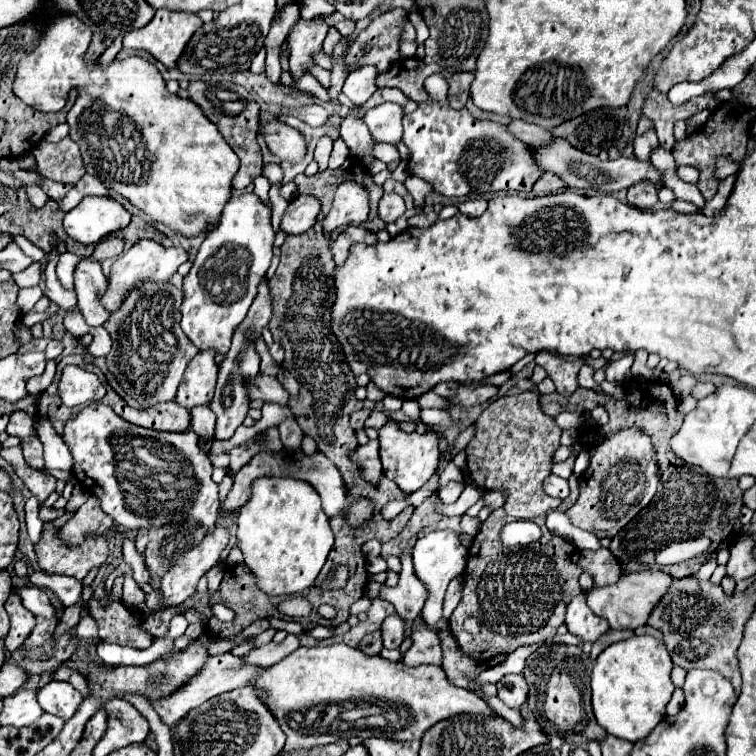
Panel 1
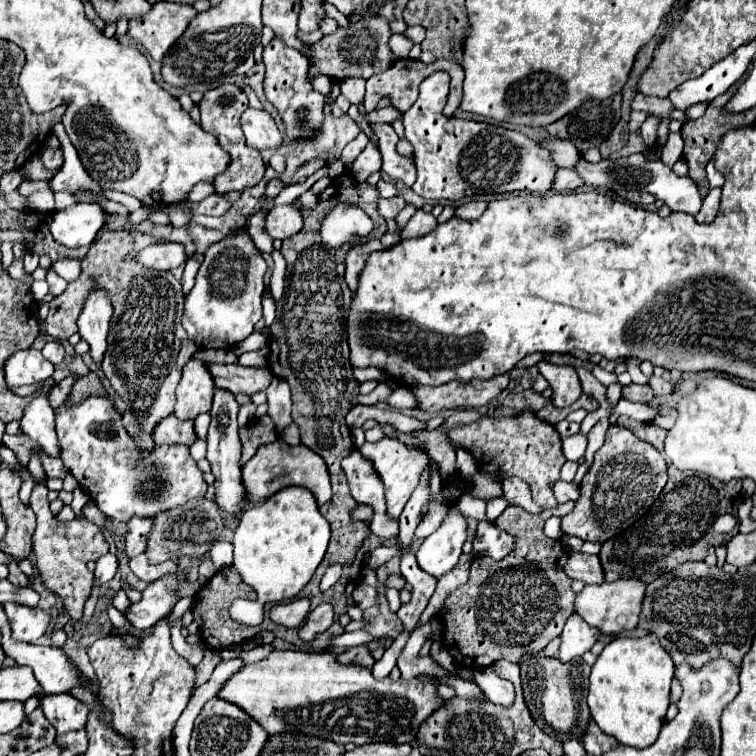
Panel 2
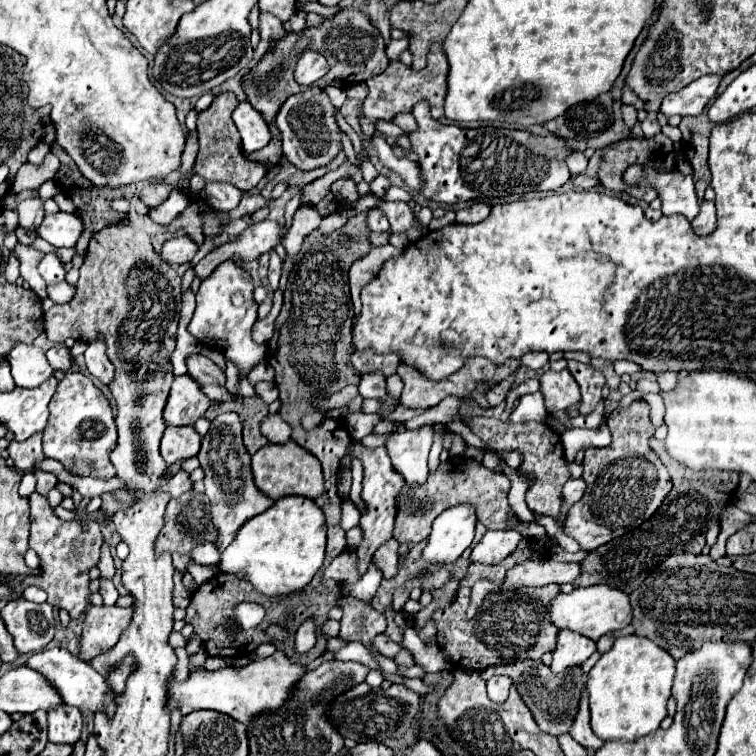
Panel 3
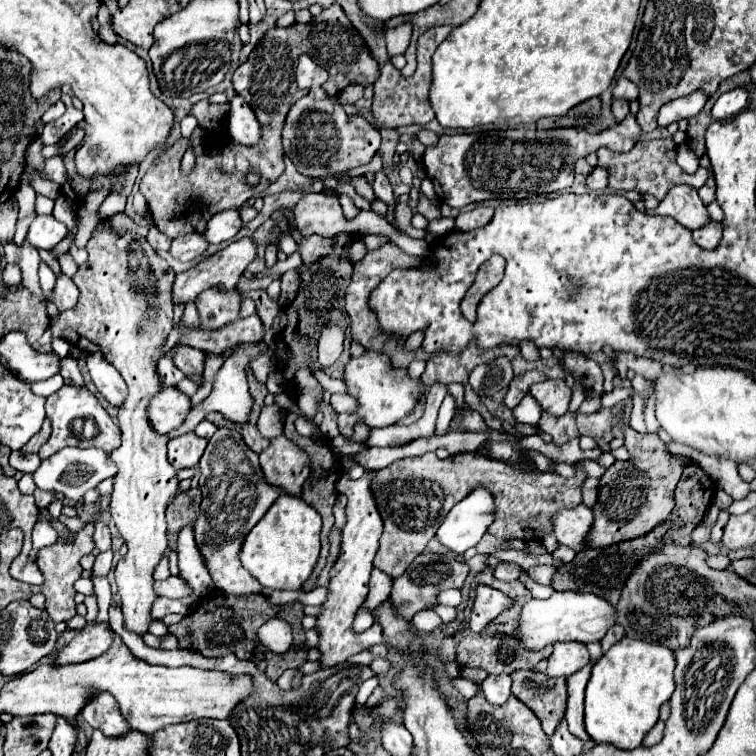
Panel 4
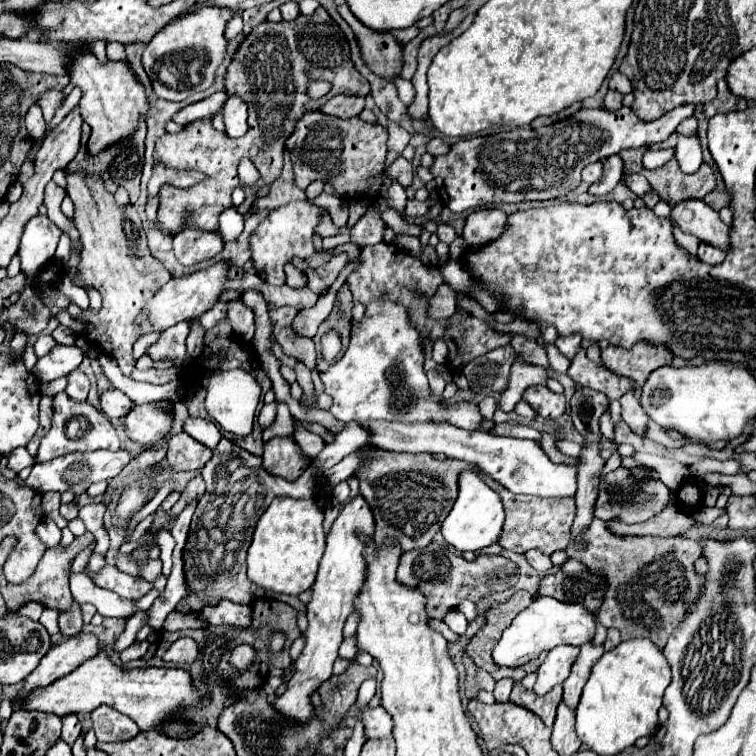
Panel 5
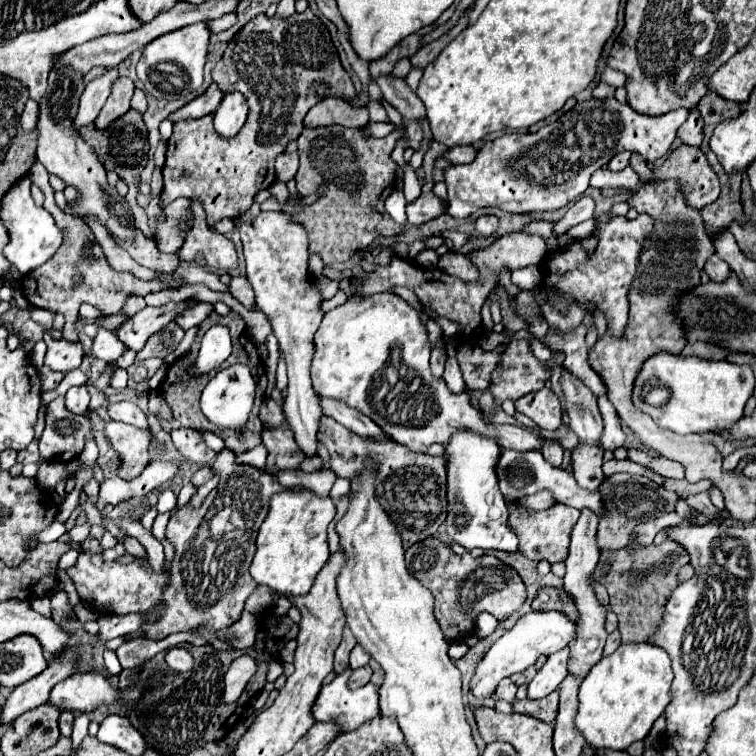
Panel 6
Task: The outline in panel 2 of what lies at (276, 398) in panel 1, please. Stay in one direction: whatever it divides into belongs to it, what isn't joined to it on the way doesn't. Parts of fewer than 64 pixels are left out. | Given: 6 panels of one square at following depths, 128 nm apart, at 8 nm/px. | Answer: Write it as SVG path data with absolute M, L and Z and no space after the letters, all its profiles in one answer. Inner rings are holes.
M208 364L208 372L216 388L228 390L232 394L244 392L250 396L270 386L268 368L246 368L240 364L236 366L234 364Z

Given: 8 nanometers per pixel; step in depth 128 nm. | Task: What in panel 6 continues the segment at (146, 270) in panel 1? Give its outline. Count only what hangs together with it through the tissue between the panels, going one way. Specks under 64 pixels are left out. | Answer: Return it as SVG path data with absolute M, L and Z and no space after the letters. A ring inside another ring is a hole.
M192 200L190 210L192 210L192 216L194 216L194 226L192 226L182 250L180 250L182 260L194 262L196 254L202 252L208 260L208 266L218 268L222 272L234 270L238 266L238 256L236 256L236 248L234 248L232 240L214 232L208 226L204 208L198 200Z

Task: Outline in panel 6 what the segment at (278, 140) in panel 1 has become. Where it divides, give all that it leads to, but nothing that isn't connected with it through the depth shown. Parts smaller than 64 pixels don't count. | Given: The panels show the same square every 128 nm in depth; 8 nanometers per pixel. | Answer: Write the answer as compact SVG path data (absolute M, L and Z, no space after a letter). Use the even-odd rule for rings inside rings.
M240 92L224 94L220 106L214 112L214 130L220 136L234 136L244 126L248 104Z

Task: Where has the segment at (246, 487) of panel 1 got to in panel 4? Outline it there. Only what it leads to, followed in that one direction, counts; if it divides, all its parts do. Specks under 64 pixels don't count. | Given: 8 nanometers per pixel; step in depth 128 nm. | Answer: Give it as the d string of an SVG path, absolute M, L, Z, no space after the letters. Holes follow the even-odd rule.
M278 436L260 452L260 466L272 486L280 486L286 494L300 494L302 484L310 476L310 460L304 450L292 444L286 436Z

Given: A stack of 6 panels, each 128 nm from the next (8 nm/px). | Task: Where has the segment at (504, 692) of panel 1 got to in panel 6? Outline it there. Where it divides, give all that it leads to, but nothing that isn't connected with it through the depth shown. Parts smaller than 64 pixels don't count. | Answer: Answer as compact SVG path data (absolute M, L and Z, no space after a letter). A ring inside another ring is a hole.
M504 678L504 680L498 684L496 696L498 696L500 700L512 702L512 700L514 700L514 696L516 696L516 684L514 684L510 678Z

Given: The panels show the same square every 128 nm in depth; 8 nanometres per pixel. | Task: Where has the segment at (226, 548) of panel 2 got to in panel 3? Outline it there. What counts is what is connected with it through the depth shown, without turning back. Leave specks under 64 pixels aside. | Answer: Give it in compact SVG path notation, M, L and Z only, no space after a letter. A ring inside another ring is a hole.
M200 542L200 548L194 548L190 558L200 566L216 566L220 562L220 552L212 542Z

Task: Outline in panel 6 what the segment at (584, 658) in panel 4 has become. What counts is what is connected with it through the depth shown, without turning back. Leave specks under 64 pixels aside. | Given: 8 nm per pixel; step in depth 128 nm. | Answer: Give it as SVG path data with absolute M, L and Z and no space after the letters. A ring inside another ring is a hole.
M562 648L554 654L550 654L546 664L528 682L528 698L540 700L540 698L548 696L550 692L554 692L560 686L560 682L564 680L564 676L568 674L566 664L568 664L568 648Z

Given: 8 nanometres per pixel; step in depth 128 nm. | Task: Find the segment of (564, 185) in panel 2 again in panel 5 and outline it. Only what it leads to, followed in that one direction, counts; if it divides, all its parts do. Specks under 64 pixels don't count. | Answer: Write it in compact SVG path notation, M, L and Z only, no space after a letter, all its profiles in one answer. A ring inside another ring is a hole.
M610 156L604 162L604 176L602 176L602 180L590 186L590 194L602 196L602 194L610 192L620 182L622 172L624 172L624 162L620 160L620 156Z

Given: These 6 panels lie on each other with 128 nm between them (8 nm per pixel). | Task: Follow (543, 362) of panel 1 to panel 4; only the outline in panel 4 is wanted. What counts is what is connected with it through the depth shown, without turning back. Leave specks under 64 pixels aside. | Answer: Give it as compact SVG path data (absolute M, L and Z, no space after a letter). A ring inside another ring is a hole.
M546 380L540 384L532 384L530 396L536 398L536 402L552 416L562 416L568 410L572 390L564 380Z

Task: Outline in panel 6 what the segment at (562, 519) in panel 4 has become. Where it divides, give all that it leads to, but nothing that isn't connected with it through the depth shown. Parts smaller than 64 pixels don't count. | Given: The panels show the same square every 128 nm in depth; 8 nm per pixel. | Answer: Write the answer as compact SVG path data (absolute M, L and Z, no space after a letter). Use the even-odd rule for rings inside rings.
M664 540L660 546L646 546L636 548L636 552L628 552L622 548L620 552L601 552L599 562L594 571L594 578L606 586L610 594L610 608L618 616L618 630L622 634L622 644L628 642L644 642L664 612L664 604L672 590L678 586L676 572L680 566L688 564L688 552L670 540ZM610 561L611 569L603 574L602 563Z

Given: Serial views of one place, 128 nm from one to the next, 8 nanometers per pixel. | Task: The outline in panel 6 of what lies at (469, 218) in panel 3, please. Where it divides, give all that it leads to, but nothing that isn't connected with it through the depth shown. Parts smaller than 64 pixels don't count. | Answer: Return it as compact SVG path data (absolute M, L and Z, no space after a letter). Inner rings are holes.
M482 216L476 220L476 232L480 236L490 236L498 228L498 218L496 216Z

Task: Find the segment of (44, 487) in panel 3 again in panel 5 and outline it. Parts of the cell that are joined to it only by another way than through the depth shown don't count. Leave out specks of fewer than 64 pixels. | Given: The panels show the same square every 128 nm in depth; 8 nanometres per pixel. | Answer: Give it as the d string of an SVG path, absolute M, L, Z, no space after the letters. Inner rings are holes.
M46 492L46 494L42 494L42 508L44 508L44 514L48 518L52 518L60 528L68 526L68 522L58 512L58 508L60 508L60 494L58 492Z

